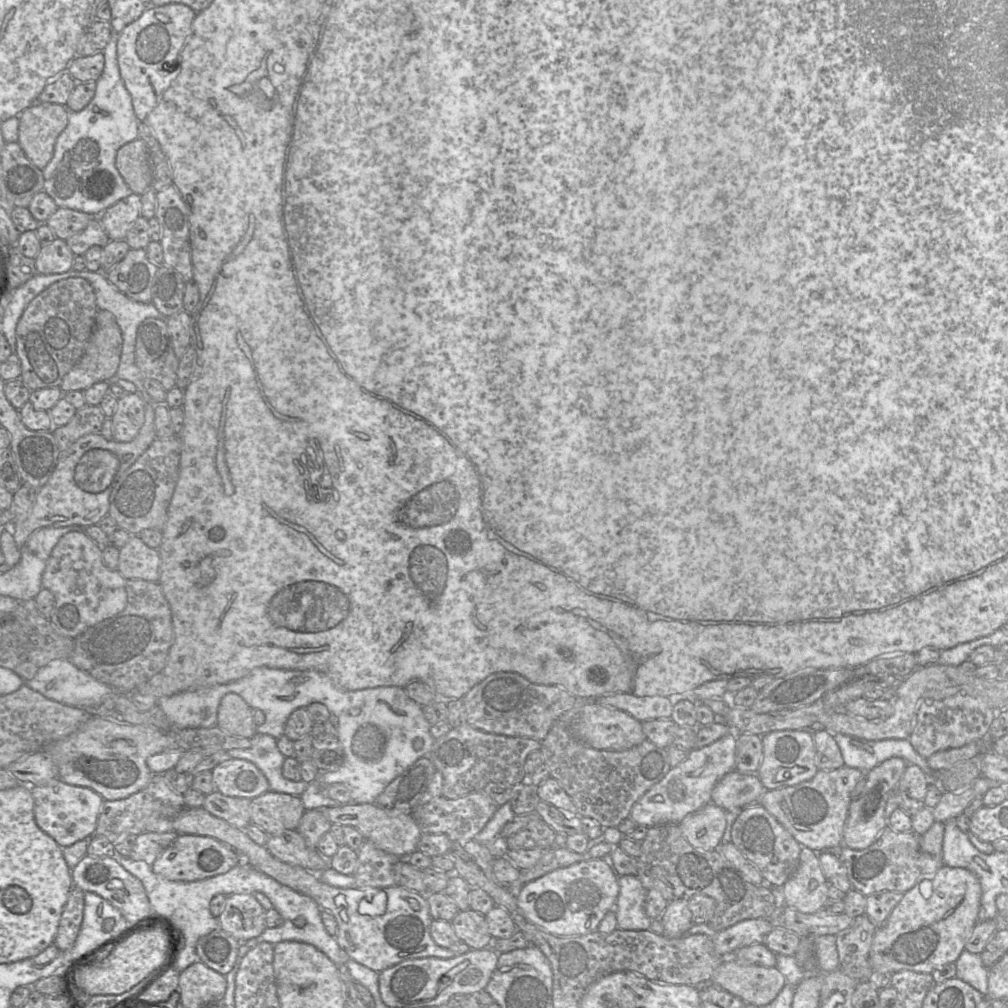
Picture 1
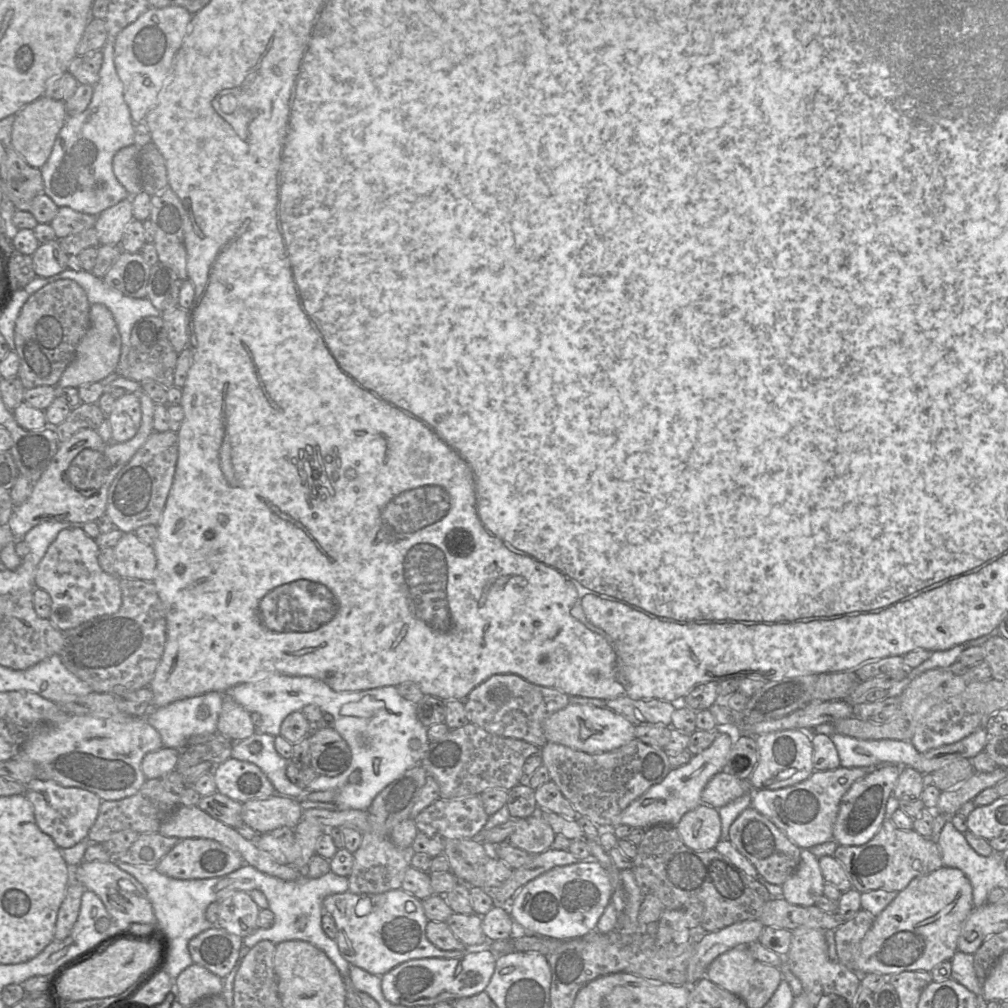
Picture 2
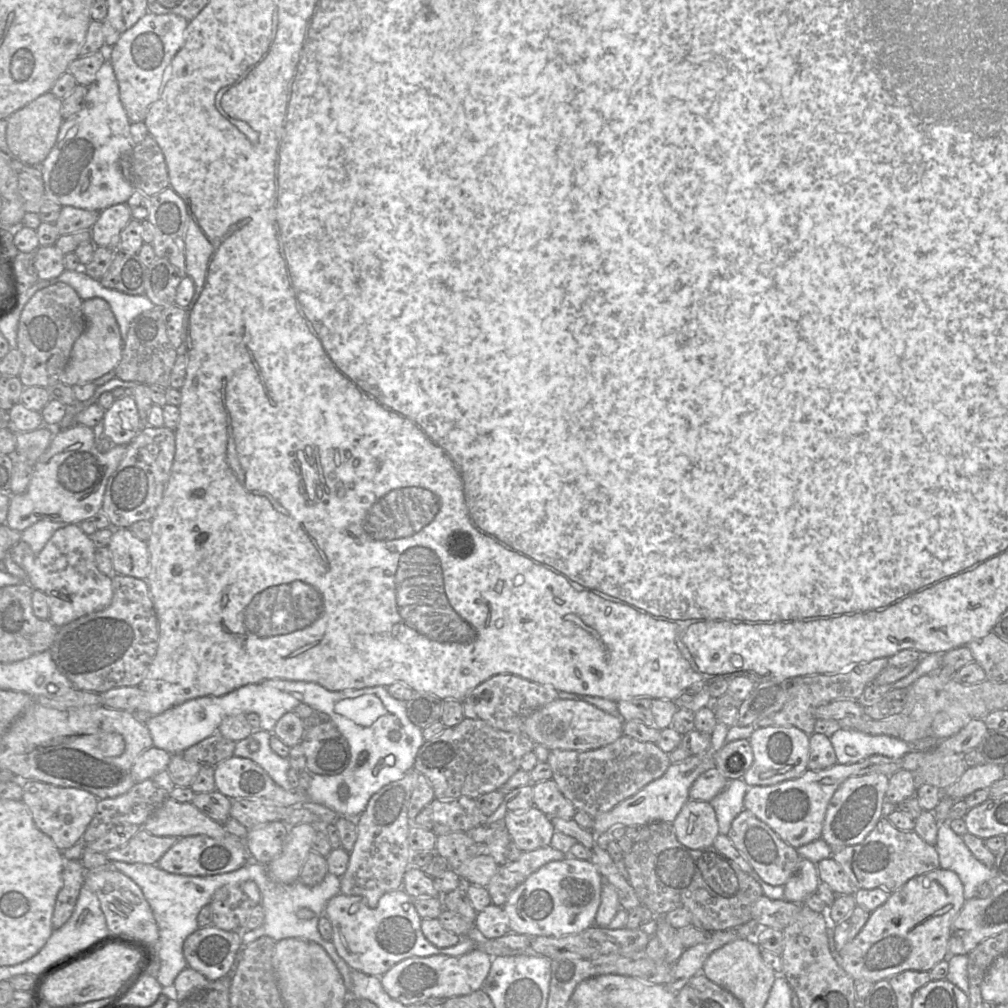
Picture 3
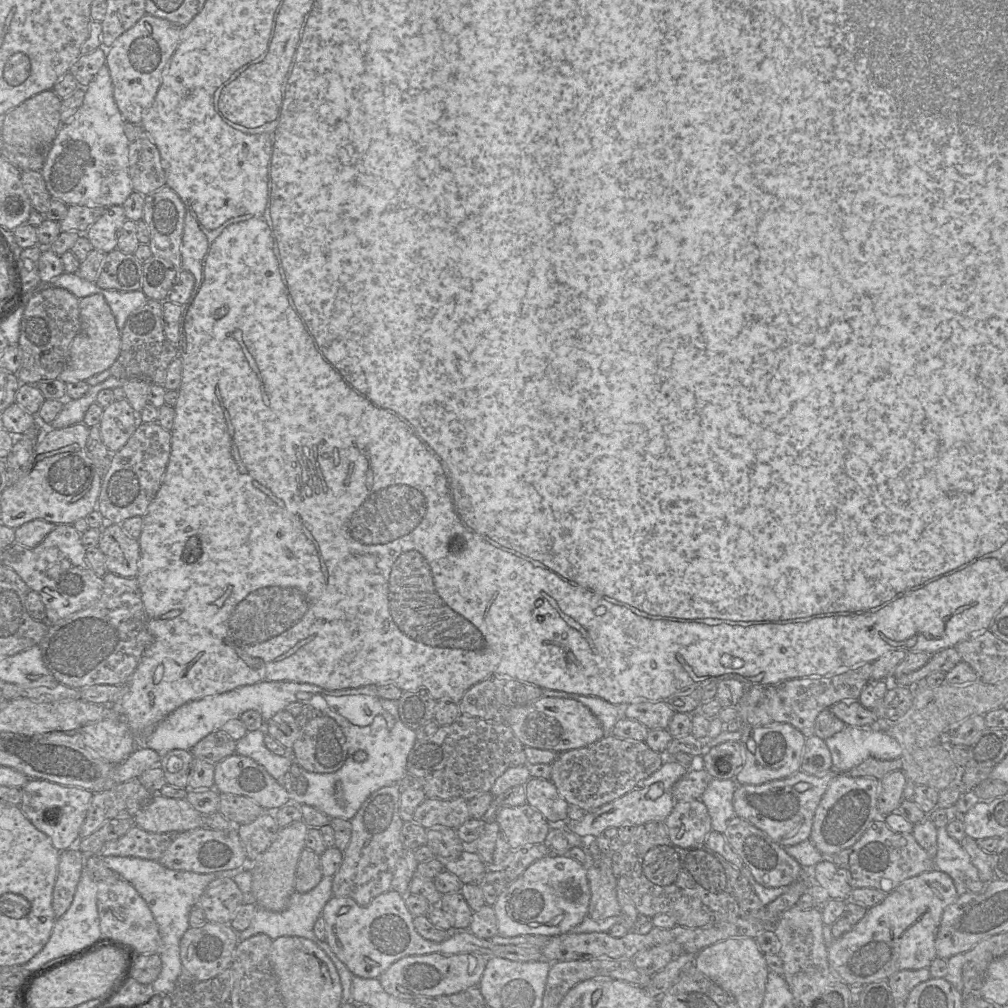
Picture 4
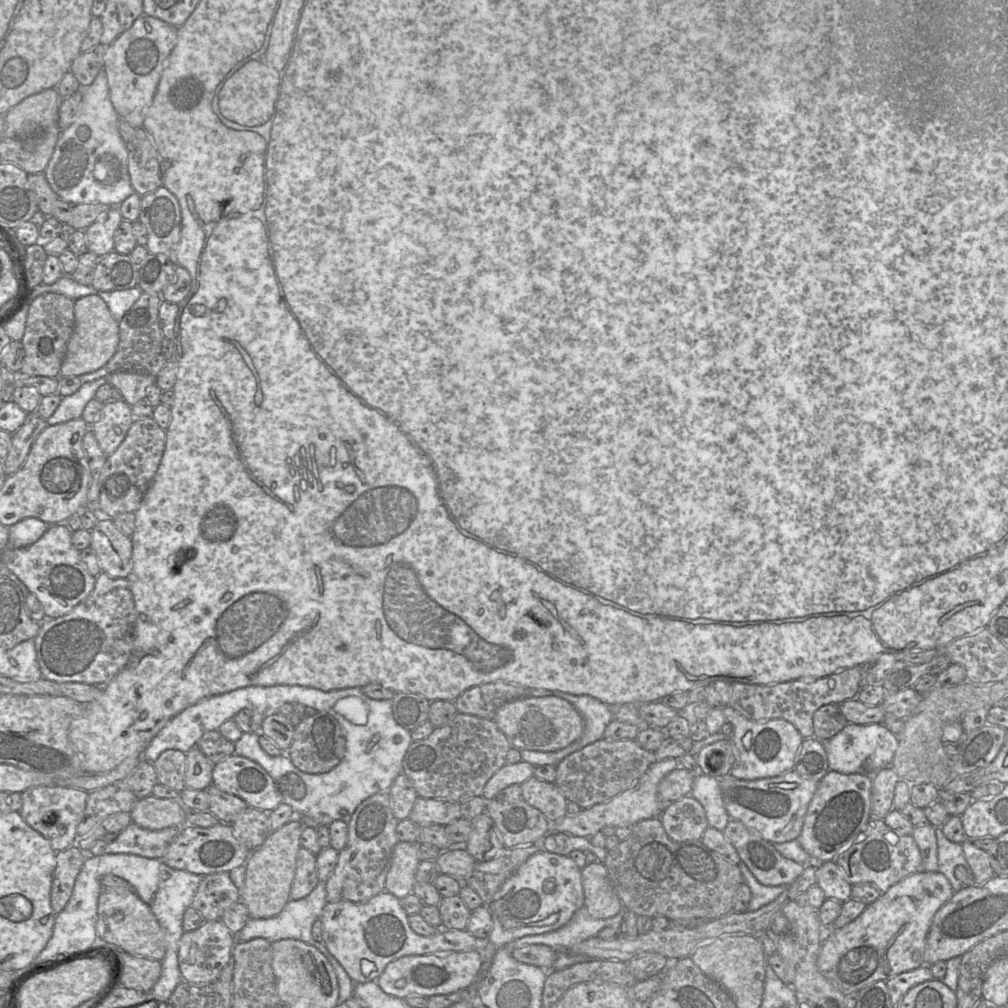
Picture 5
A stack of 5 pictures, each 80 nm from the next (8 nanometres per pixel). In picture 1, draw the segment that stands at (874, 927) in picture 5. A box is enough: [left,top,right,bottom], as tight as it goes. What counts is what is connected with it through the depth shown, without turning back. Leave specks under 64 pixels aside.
[869,865,982,973]

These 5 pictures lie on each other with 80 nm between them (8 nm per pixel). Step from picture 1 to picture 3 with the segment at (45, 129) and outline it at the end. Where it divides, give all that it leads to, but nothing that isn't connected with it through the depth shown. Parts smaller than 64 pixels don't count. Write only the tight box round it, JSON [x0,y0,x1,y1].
[6,91,63,166]

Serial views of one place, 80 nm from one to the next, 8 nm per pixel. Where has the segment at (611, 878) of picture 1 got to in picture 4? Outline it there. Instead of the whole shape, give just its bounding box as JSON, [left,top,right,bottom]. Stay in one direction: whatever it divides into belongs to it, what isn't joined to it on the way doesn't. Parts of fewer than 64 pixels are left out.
[494,854,591,936]

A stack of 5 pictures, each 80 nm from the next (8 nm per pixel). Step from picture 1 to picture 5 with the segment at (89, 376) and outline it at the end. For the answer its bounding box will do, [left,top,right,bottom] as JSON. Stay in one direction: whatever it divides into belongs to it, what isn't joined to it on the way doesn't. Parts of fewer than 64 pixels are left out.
[60,295,119,377]

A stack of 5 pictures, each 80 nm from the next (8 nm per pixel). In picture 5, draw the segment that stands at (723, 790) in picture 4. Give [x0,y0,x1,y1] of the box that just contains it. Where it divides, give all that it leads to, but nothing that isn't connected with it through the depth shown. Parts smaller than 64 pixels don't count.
[691,774,730,831]

